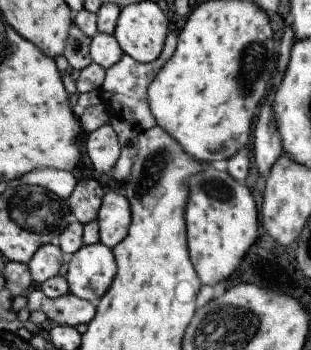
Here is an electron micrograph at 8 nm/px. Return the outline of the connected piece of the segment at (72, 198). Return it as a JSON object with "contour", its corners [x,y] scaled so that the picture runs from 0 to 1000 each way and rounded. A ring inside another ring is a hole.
{"contour":[[[305,514],[244,517],[215,571],[215,580],[225,580],[225,609],[238,614],[238,629],[270,643],[289,626],[312,626],[331,557],[334,543]]]}

